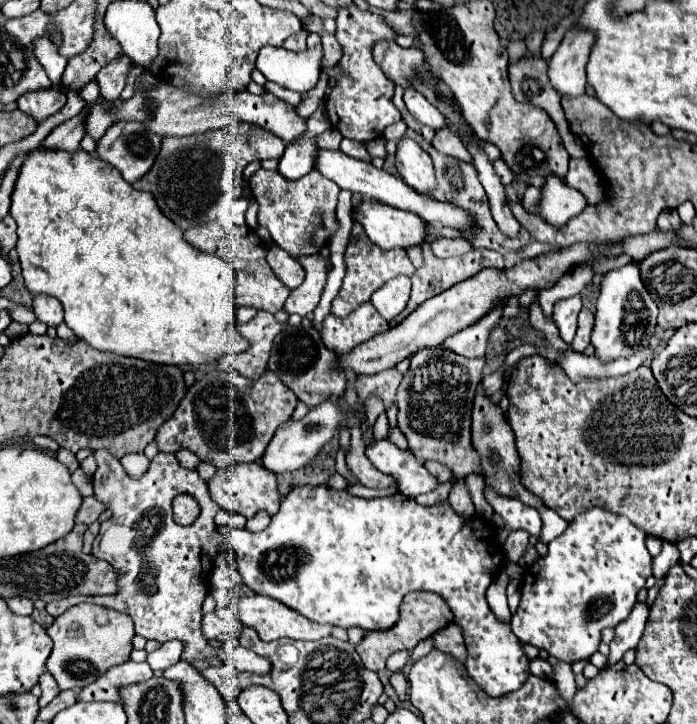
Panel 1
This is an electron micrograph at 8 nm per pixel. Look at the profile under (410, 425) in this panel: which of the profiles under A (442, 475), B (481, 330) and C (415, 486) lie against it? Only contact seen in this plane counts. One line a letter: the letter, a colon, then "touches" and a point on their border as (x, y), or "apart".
A: touches (443, 465)
B: touches (456, 353)
C: touches (414, 453)

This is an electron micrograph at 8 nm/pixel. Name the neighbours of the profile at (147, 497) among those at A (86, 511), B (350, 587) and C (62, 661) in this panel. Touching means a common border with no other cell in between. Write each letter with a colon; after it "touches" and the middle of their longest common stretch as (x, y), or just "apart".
A: touches (98, 501)
B: touches (210, 537)
C: touches (104, 607)

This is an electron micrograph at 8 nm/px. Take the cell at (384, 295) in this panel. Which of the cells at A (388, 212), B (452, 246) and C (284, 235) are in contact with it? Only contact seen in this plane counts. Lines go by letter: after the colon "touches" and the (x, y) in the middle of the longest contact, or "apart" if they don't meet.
A: apart
B: apart
C: apart

